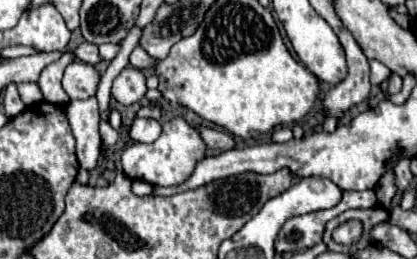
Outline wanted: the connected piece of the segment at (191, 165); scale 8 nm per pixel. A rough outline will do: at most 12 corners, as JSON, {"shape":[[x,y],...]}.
{"shape":[[184,118],[162,126],[156,142],[126,146],[130,180],[178,186],[206,146]]}

